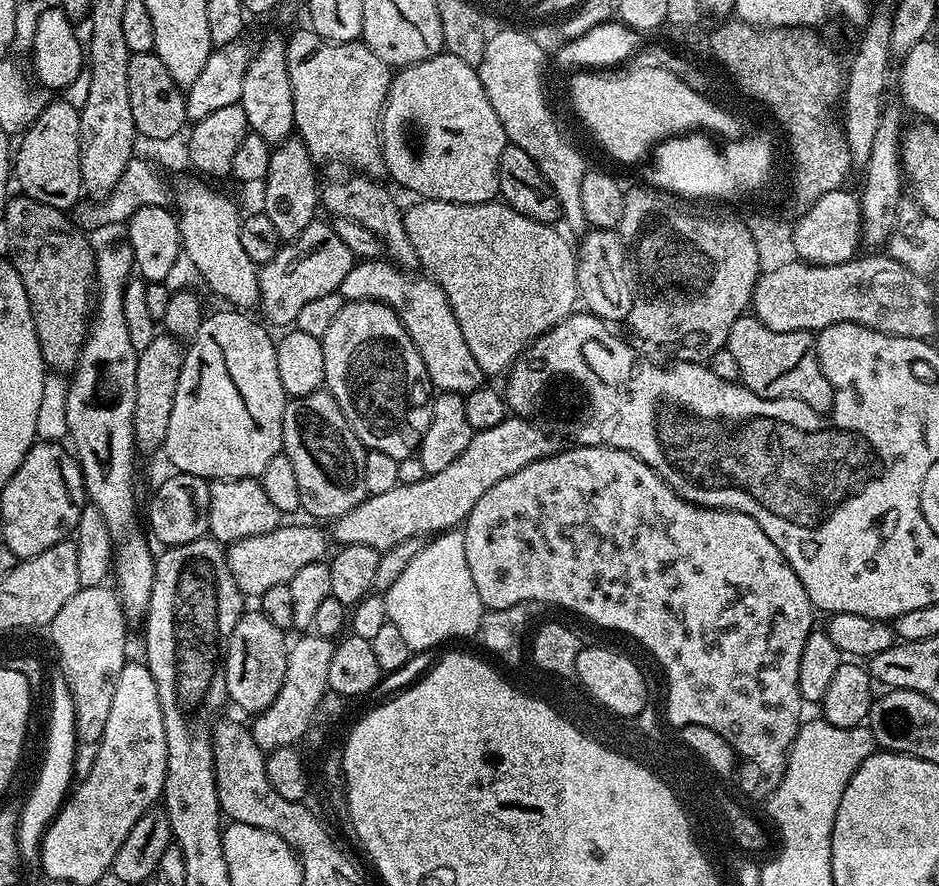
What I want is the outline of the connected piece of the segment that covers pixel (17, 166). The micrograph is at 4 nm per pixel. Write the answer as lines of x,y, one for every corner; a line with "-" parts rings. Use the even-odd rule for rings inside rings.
56,98
53,104
45,103
39,114
36,115
36,121
30,127
24,129
19,140
14,148
14,180
15,183
20,183
19,191
38,202
46,202
46,206
54,206
65,210
72,210
72,207
75,209
81,203
80,196
82,197
79,108
70,106
63,98

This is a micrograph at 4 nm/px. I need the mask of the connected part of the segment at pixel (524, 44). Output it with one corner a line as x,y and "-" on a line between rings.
519,27
507,28
501,36
496,36
488,47
484,65
480,67
480,81
482,90
486,90
486,98
490,98
490,106
494,106
494,114
498,114
498,122
502,122
502,130
506,134
508,143
526,150
530,158
542,170
546,182
554,190
560,203
560,215
563,223
568,223
577,234
583,233
589,227
586,214
582,214
582,178
586,171
584,160
580,152
560,133
556,120
552,117
552,108
544,97
544,48
532,36
519,32

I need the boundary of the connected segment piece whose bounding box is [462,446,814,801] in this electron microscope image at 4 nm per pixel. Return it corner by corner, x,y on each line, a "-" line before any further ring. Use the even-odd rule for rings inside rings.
569,446
570,448
557,450
551,456
546,458
538,458
534,462
530,462
530,466
522,466
522,470
518,470
518,474
510,474
510,478
502,478
502,482
498,482
495,486
490,486
490,490
486,490
486,494
482,494
482,498
478,498
478,502
474,502
474,510
470,510
468,519
462,525
464,541
466,542
466,564
470,566
470,574
474,577
474,586
478,586
478,598
482,598
485,609
498,609
514,606
516,603
524,603
527,600
540,602
545,606
557,604
560,608
569,608
572,612
577,612
580,616
585,616
592,624
597,624
600,628
613,628
616,632
625,632
628,636
633,636
638,643
644,648
652,651
652,656
658,663
664,667
664,672
668,675
668,720
667,722
673,729
680,729
686,726
702,726
708,727
712,731
716,731
722,739
727,740
735,749
735,754
741,761
748,763
748,768
752,771
752,780
748,780
744,784
744,792
754,799
763,801
772,795
773,788
778,786
778,782
784,777
784,771
788,765
788,752
792,749
794,738
798,734
802,723
802,715
800,716
800,706
802,707
802,699
799,692
798,672
799,659
802,658
802,650
806,644
808,635
814,629
812,623
812,615
814,609
810,598
806,594
806,590
802,586
802,582
798,578
798,574
794,574
794,570
786,562
786,558
782,558
782,554
778,550
778,546
774,546
774,542
770,542
770,538
766,538
762,526
758,526
758,522
754,522
754,518
750,518
741,512
732,512
728,508
701,508
698,504
692,504
689,500
684,500
674,489
666,483
646,462
642,462
634,454
628,453
626,450
616,448
589,448
579,446

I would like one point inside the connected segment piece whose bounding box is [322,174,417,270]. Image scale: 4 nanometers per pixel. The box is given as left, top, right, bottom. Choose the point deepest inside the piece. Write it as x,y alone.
361,198

